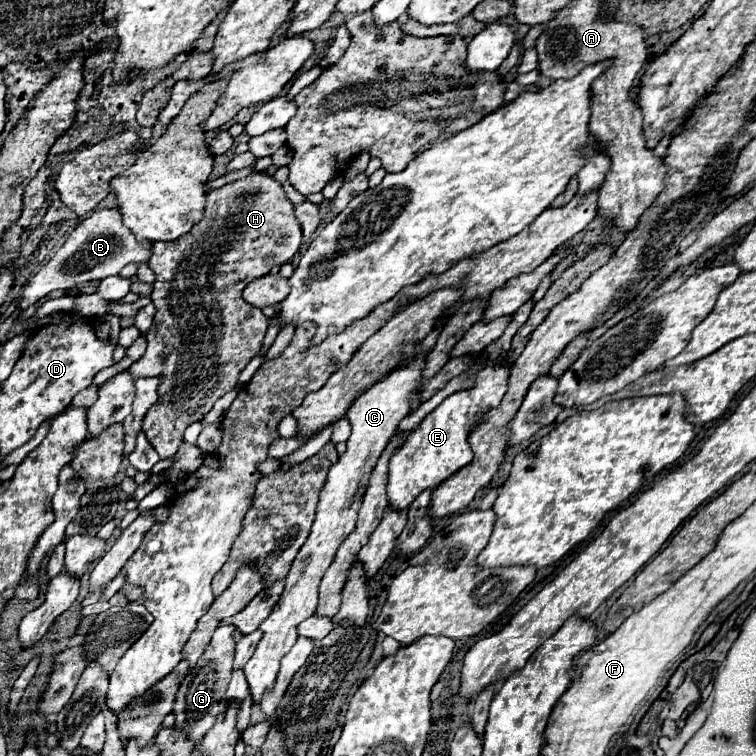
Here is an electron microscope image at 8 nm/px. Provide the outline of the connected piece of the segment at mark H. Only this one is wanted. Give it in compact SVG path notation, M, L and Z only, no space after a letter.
M253 172L243 180L211 190L207 196L205 216L191 228L191 232L171 242L153 244L149 268L157 276L151 294L157 314L151 330L147 332L147 352L137 364L133 364L133 368L129 368L129 372L133 378L163 378L159 402L149 408L143 420L143 432L163 460L175 456L185 428L197 420L203 420L213 404L237 386L241 368L245 368L245 364L249 364L249 360L261 348L269 320L259 308L241 298L243 288L255 278L269 274L273 266L289 262L297 254L299 246L301 226L293 214L293 204L289 202L283 186L273 176L263 172Z

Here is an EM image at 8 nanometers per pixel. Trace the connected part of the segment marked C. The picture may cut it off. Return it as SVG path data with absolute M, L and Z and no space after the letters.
M427 352L417 354L405 366L397 368L397 372L391 372L385 380L369 388L369 392L365 392L365 396L361 396L361 400L357 400L357 404L349 408L347 418L351 420L353 430L347 440L347 452L339 456L339 462L331 466L329 470L327 482L319 496L317 518L313 522L311 534L291 564L291 572L285 578L287 586L285 586L285 592L281 594L281 602L277 602L277 608L273 608L271 616L259 626L263 630L261 644L257 646L253 658L247 662L243 670L255 704L261 702L267 690L273 690L281 658L293 648L293 644L299 638L297 626L315 614L319 582L323 580L323 574L331 566L343 540L355 530L357 510L361 506L361 498L355 498L355 496L361 496L361 492L365 492L365 482L371 474L371 468L375 466L383 448L389 444L391 436L397 432L397 424L411 412L413 394L417 394L421 388L421 380L423 380L421 372L425 368L425 358L427 358Z

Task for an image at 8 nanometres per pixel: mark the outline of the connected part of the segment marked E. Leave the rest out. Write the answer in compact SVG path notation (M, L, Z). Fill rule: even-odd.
M495 366L485 368L477 374L475 386L467 392L455 392L445 398L407 438L407 442L391 456L389 462L389 484L387 484L387 498L389 508L393 510L407 510L411 502L423 490L435 490L441 480L447 480L457 470L467 466L473 460L473 450L469 446L471 430L483 422L485 412L497 408L501 396L505 394L509 378L509 366Z

